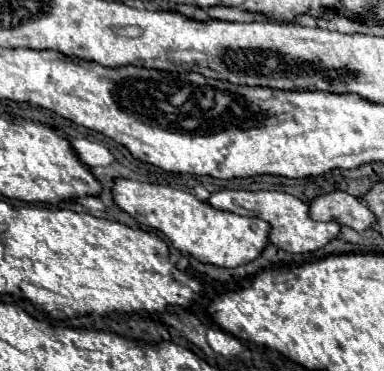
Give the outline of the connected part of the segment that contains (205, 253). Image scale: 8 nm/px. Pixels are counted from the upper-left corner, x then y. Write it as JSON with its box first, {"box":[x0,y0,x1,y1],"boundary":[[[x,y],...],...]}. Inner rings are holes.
{"box":[112,178,270,268],"boundary":[[[118,178],[114,182],[112,192],[114,192],[114,202],[124,212],[128,212],[140,224],[164,232],[178,250],[192,254],[204,264],[236,268],[256,260],[262,254],[262,250],[270,244],[268,222],[252,216],[240,216],[226,210],[216,210],[208,206],[208,202],[202,202],[196,196],[170,186]]]}

